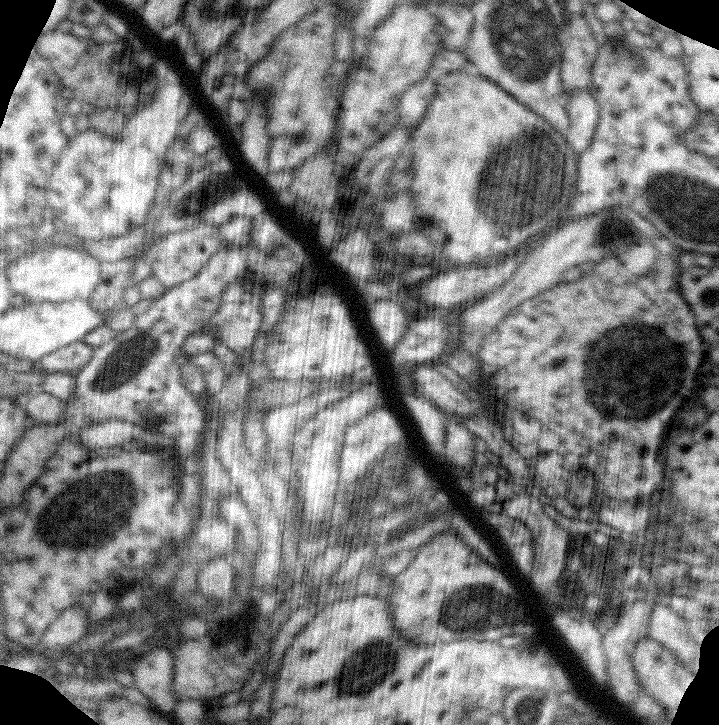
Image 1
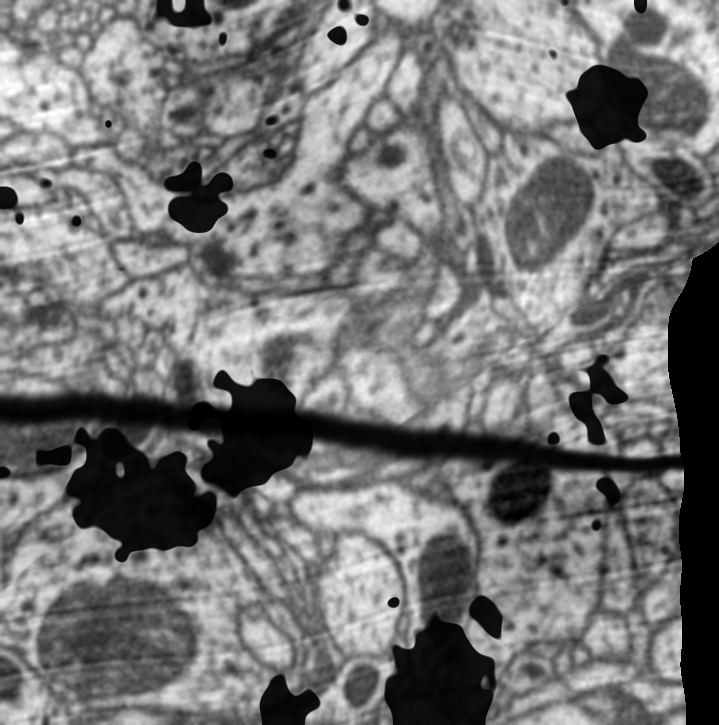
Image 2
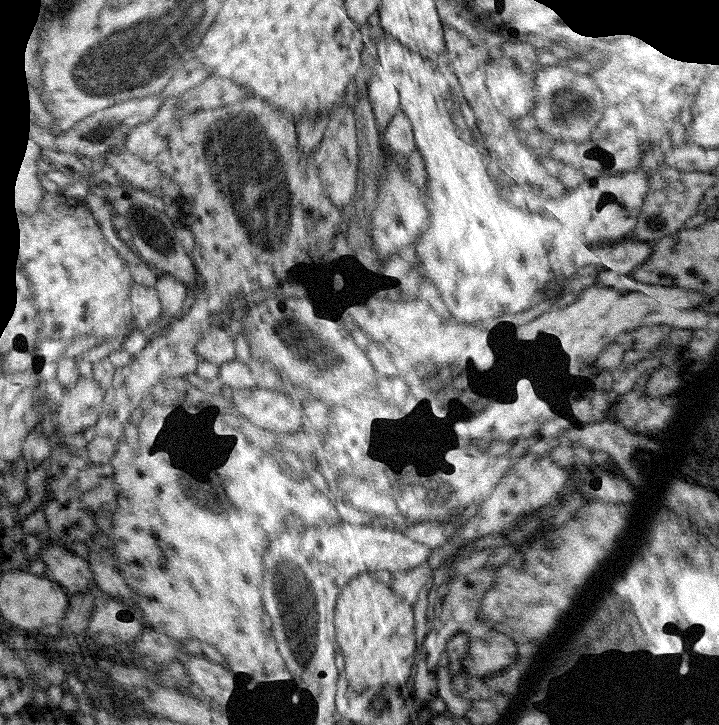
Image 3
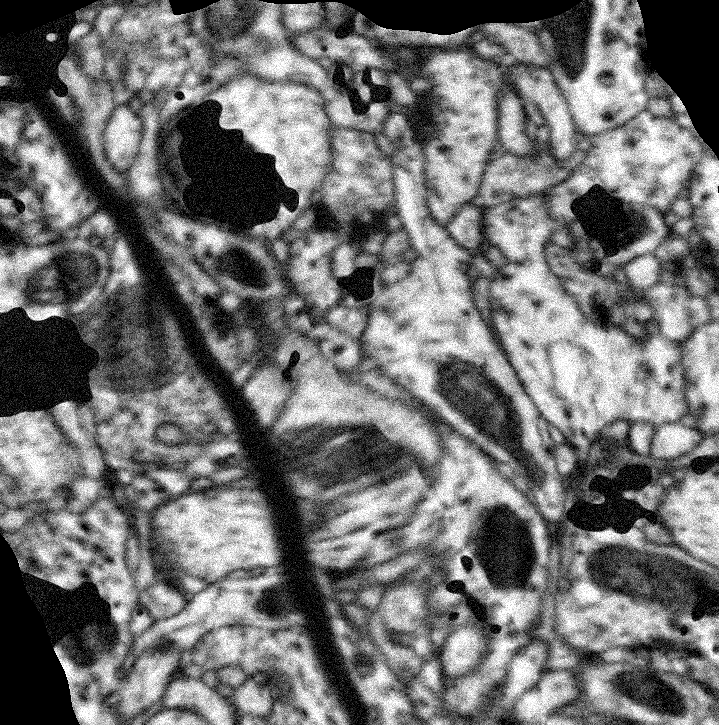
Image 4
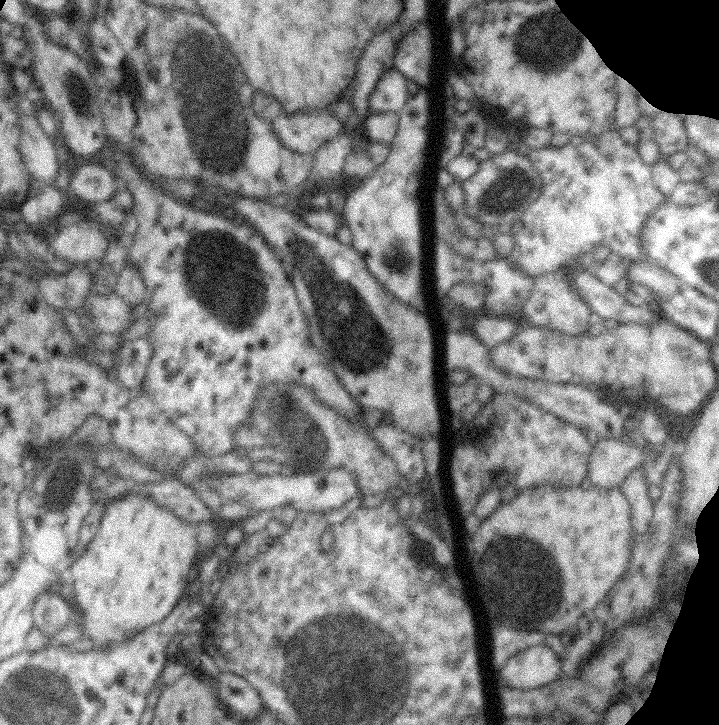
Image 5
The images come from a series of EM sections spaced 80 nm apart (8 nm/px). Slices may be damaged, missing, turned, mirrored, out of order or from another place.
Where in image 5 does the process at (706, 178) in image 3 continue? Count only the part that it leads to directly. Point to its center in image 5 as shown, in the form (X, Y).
(553, 305)

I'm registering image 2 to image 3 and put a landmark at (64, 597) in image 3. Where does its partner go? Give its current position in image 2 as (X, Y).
(658, 647)

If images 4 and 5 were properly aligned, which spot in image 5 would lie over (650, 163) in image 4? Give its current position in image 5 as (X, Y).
(596, 174)

